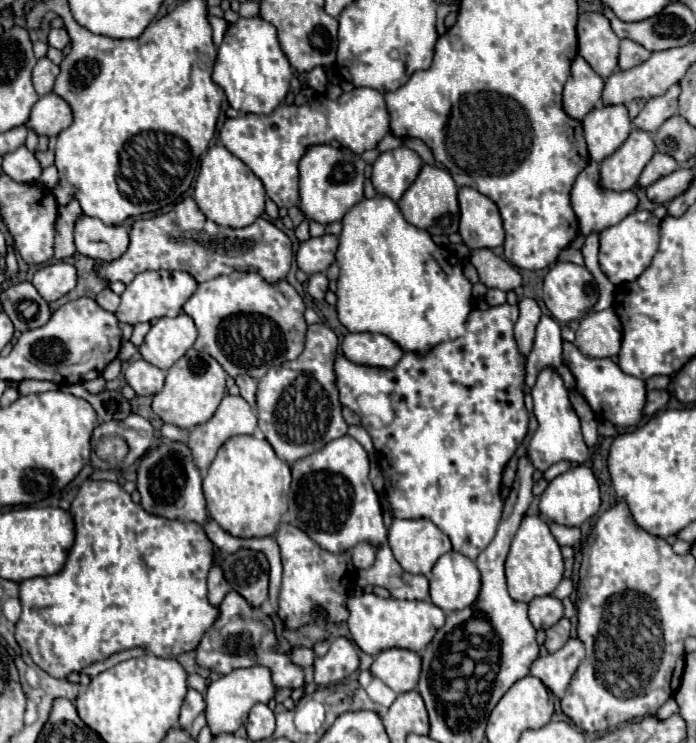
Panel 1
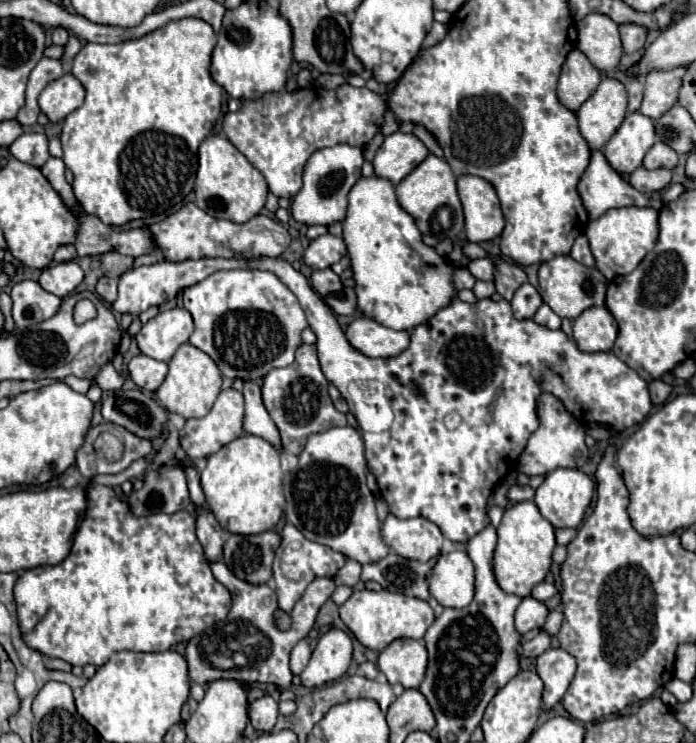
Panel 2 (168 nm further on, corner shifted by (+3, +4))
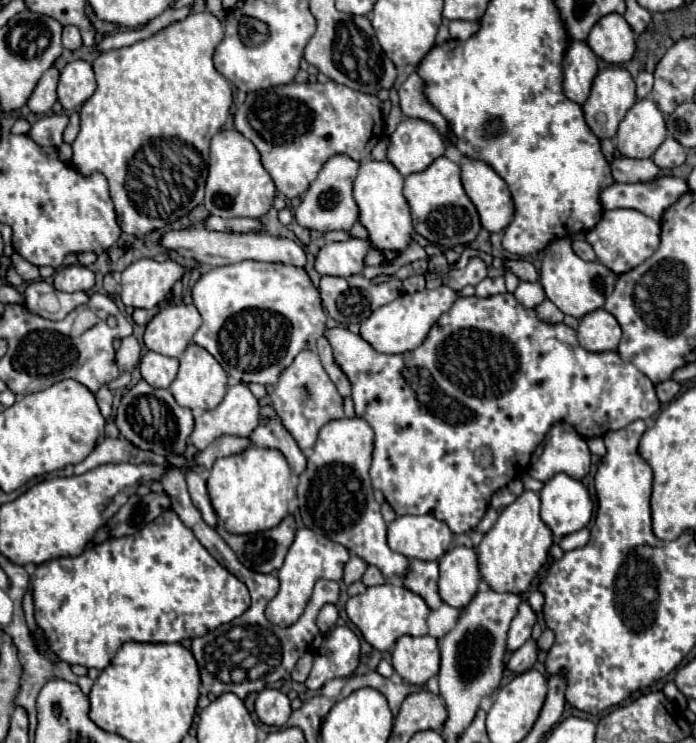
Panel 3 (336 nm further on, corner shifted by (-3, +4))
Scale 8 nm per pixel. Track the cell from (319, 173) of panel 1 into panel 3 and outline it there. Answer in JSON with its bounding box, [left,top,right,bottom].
[295,154,359,232]

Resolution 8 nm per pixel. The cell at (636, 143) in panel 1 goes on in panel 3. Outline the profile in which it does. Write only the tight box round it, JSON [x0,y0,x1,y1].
[615,98,667,158]

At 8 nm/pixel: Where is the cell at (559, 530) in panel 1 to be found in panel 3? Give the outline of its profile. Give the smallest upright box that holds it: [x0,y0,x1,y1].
[559,528,589,552]

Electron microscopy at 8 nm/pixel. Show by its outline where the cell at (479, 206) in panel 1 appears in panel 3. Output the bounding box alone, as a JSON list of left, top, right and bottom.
[461,156,513,232]

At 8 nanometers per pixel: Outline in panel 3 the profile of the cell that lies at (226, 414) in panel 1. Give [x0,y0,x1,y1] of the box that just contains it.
[191,384,259,450]

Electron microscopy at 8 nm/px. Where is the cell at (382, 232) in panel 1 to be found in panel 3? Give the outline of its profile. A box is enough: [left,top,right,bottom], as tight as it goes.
[355,160,413,252]

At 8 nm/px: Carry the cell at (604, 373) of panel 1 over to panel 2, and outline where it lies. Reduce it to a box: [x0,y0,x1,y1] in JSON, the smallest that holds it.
[113,258,649,544]

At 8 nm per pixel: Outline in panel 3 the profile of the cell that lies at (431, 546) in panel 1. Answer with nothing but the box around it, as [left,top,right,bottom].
[389,516,453,560]

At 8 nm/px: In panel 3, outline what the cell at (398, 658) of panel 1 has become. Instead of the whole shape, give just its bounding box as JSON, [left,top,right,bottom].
[393,636,439,684]

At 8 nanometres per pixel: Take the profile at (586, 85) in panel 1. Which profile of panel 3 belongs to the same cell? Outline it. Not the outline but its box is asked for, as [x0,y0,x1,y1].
[563,40,597,104]

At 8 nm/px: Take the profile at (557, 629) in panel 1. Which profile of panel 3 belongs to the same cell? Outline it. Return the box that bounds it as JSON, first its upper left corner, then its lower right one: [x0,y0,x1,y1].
[505,640,537,674]

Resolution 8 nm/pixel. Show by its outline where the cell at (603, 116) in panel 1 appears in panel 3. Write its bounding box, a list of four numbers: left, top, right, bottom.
[583,66,637,138]

